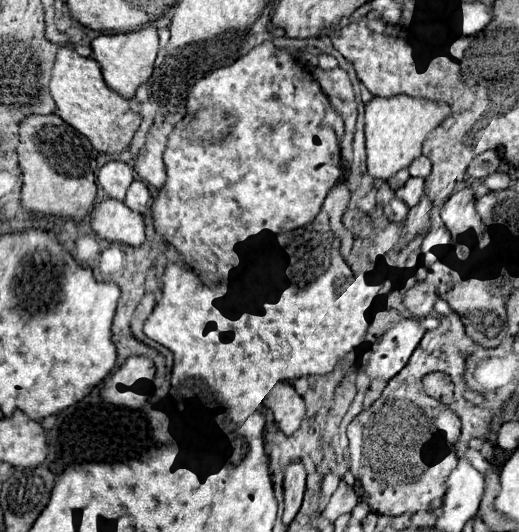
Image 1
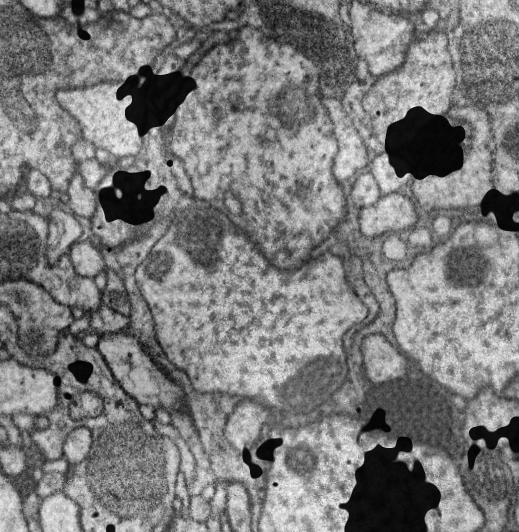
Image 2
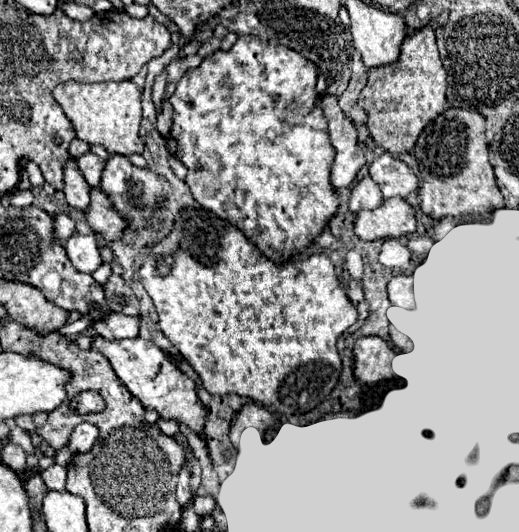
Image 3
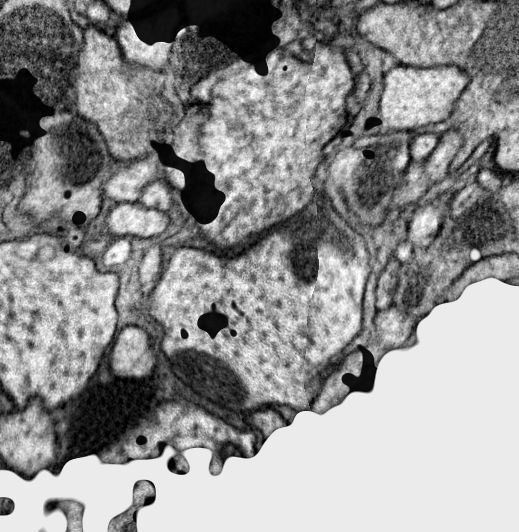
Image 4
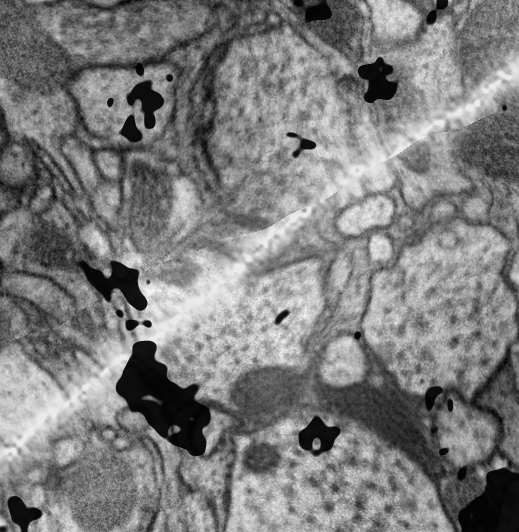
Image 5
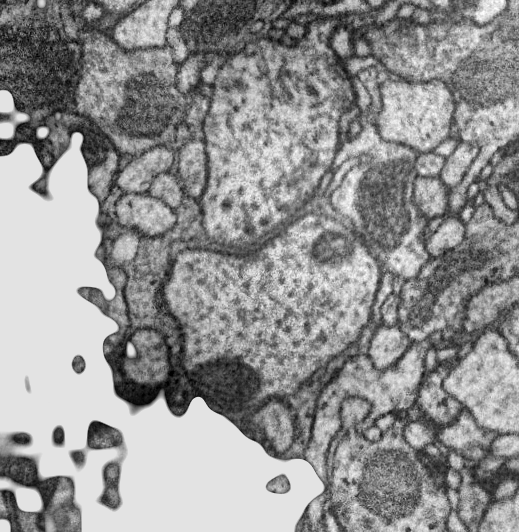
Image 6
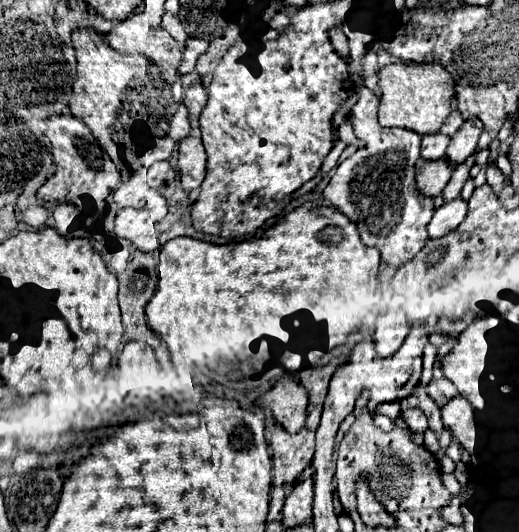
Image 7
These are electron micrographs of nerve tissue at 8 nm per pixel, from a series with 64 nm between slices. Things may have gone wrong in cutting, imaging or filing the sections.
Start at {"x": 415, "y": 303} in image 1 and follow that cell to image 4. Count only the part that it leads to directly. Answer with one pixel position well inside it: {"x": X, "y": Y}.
{"x": 395, "y": 328}

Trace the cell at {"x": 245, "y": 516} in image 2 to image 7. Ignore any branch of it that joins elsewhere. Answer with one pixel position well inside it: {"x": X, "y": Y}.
{"x": 298, "y": 509}

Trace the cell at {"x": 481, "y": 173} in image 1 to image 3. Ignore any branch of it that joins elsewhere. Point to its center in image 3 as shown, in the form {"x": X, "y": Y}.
{"x": 35, "y": 177}

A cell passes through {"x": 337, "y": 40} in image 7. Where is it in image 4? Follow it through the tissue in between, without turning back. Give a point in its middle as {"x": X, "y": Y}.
{"x": 348, "y": 17}

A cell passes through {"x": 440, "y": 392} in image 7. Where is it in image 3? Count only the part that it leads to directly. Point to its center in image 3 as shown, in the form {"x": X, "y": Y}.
{"x": 127, "y": 483}

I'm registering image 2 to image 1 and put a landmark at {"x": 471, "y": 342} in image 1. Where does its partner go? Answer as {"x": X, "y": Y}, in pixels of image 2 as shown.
{"x": 52, "y": 360}

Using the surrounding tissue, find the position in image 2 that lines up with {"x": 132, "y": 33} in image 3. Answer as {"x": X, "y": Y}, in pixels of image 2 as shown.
{"x": 136, "y": 32}

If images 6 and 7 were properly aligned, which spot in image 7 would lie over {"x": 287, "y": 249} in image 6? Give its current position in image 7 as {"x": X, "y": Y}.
{"x": 282, "y": 239}

